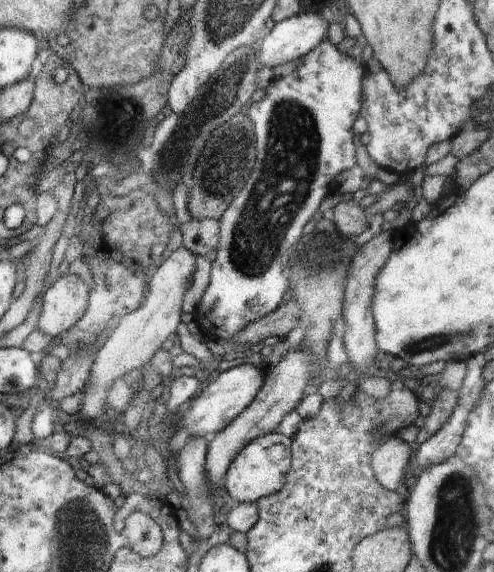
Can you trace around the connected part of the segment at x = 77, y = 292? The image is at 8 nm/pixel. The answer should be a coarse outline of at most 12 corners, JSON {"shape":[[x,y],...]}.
{"shape":[[78,275],[54,279],[37,328],[57,341],[87,311]]}

